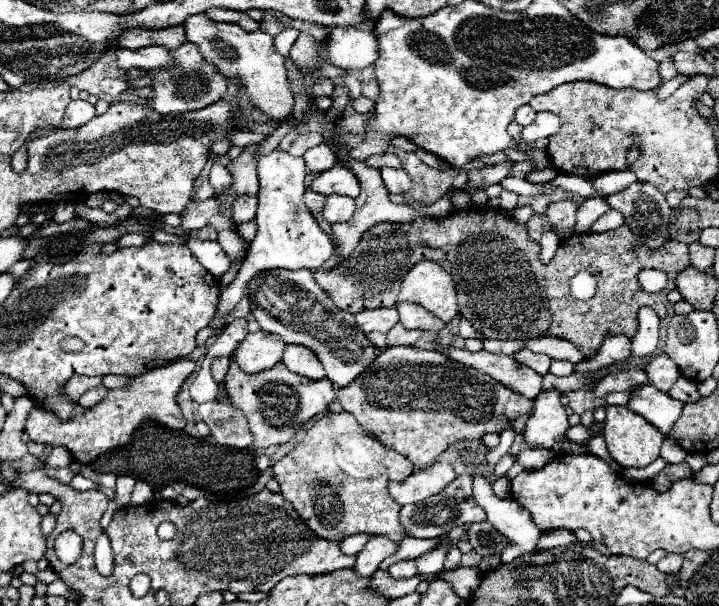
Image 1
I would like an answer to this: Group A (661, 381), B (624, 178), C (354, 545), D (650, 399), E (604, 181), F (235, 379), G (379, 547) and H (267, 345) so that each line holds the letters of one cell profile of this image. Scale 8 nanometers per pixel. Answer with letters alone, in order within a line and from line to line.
A
B E
C
D
F
G
H

